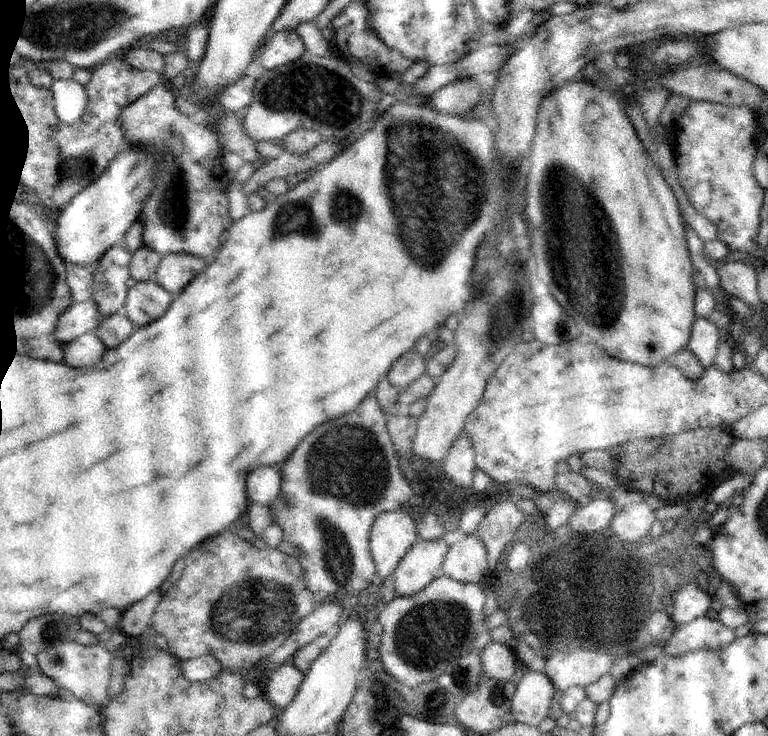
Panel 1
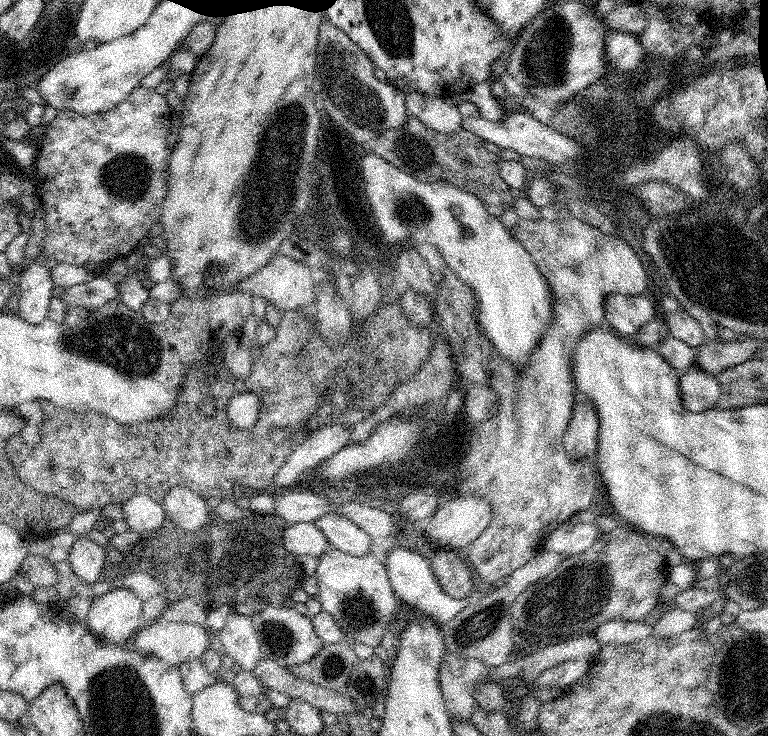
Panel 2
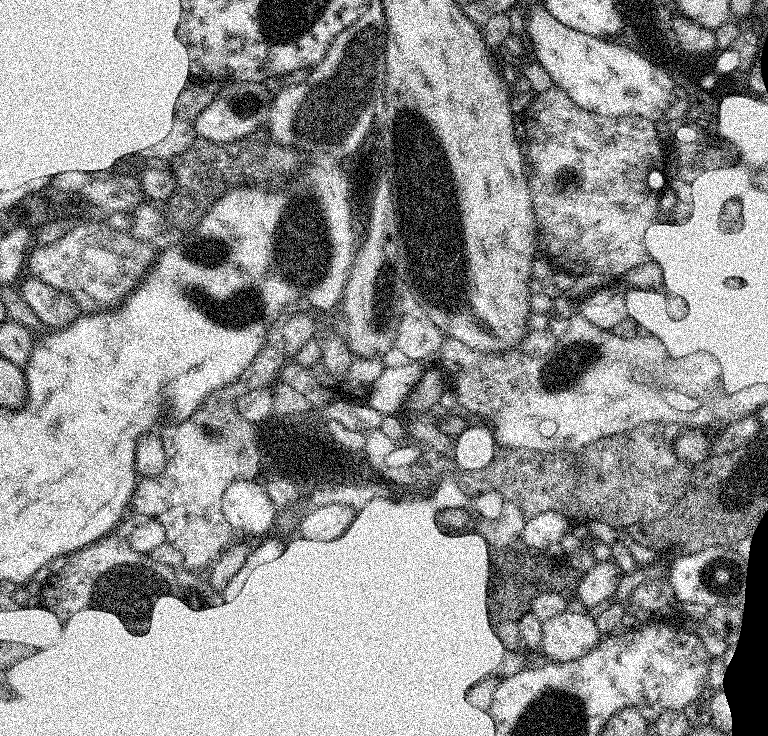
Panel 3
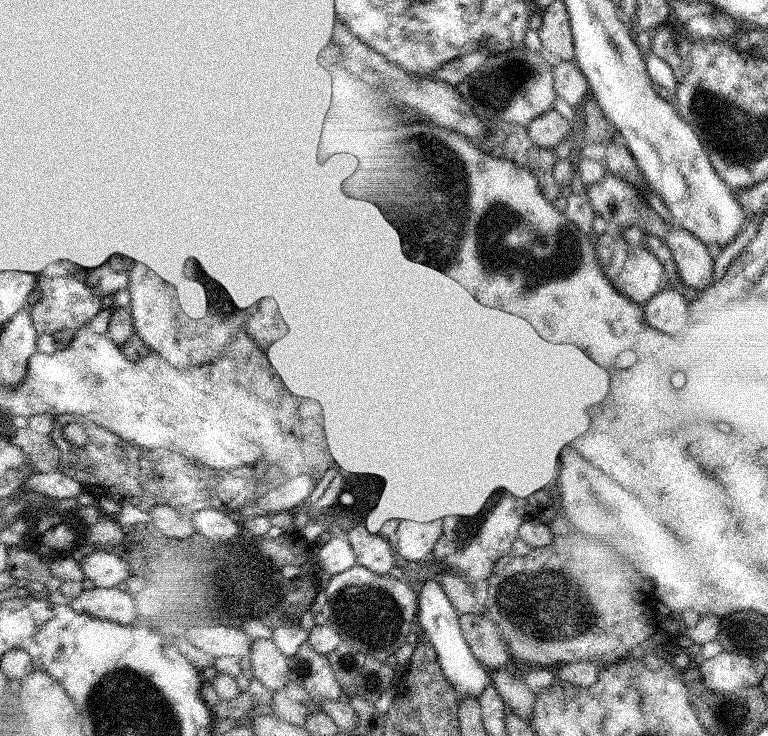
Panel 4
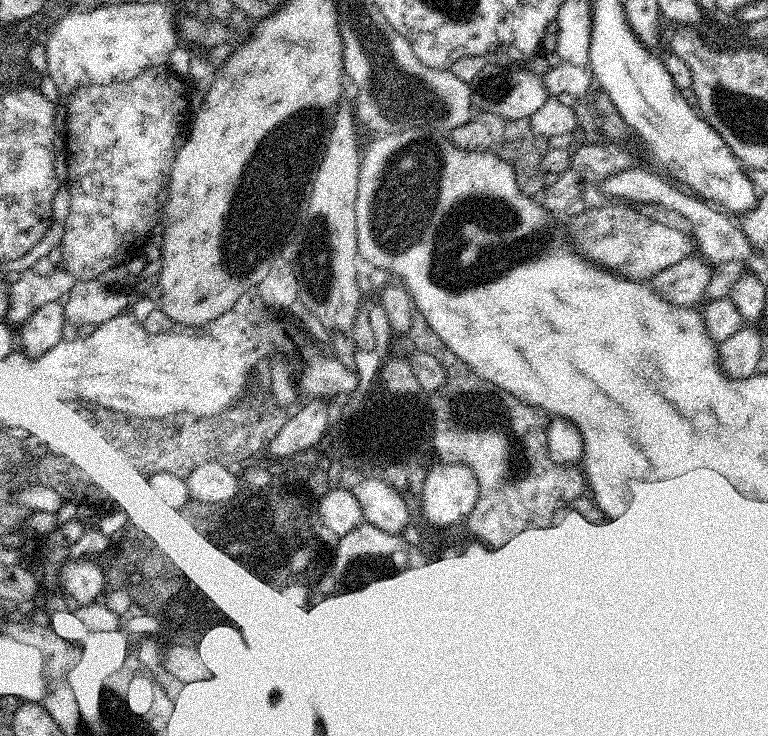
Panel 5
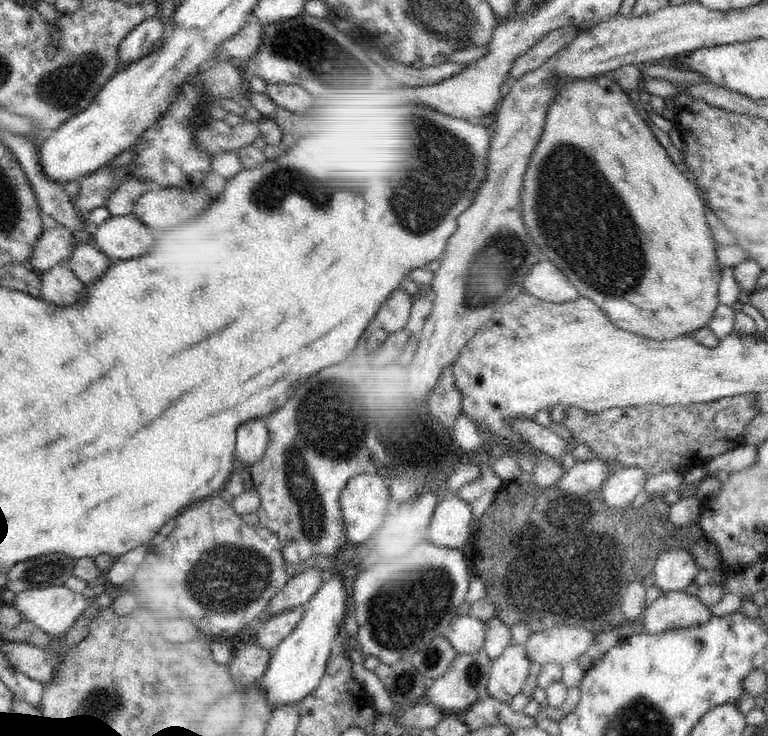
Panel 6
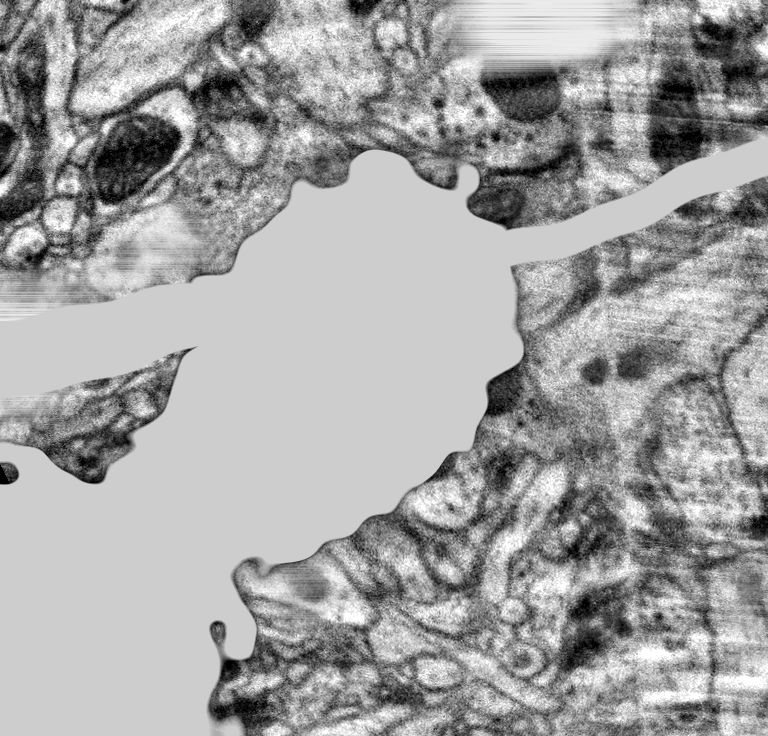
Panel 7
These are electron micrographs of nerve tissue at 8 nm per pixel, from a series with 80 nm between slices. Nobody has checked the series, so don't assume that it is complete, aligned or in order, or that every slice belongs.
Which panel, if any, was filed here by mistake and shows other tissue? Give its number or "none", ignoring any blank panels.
7

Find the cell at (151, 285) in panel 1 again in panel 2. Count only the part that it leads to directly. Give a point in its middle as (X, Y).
(622, 314)

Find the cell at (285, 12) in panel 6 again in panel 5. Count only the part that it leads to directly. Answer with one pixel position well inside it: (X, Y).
(574, 25)

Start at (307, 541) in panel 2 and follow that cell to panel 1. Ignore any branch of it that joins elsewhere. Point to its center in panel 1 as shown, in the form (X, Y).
(467, 561)

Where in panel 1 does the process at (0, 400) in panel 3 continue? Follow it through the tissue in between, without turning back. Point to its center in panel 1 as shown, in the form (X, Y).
(86, 352)

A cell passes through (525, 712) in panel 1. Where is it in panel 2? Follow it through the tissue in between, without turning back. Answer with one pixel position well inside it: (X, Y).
(236, 635)

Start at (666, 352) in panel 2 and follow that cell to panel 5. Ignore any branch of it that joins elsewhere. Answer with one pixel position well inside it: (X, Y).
(721, 316)

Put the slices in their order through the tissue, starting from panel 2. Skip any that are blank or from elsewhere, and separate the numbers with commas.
2, 3, 5, 4, 6, 1

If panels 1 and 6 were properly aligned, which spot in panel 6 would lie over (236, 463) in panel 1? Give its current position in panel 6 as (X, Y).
(229, 423)

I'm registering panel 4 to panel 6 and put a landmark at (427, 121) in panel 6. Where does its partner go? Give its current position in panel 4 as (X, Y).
(406, 125)

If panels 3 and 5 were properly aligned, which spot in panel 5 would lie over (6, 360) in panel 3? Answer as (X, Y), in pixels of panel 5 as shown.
(728, 341)

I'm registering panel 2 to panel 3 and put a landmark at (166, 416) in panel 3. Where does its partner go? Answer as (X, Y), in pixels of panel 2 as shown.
(560, 409)

